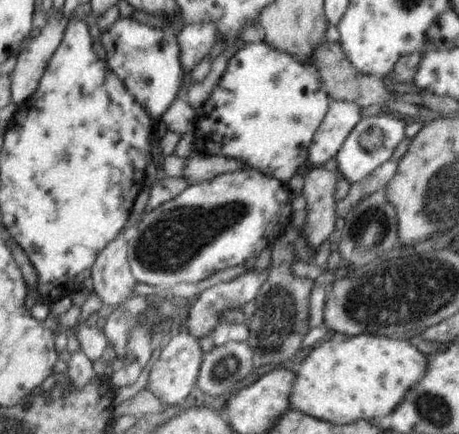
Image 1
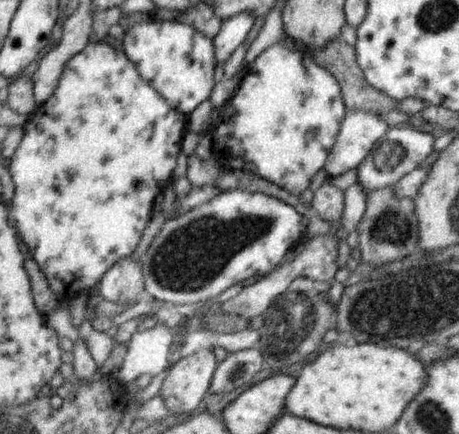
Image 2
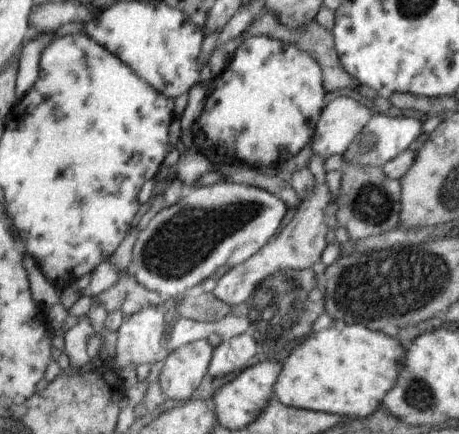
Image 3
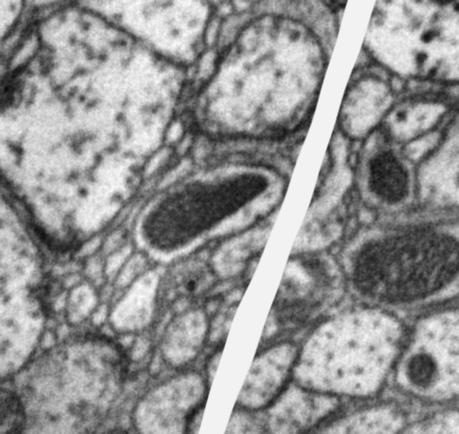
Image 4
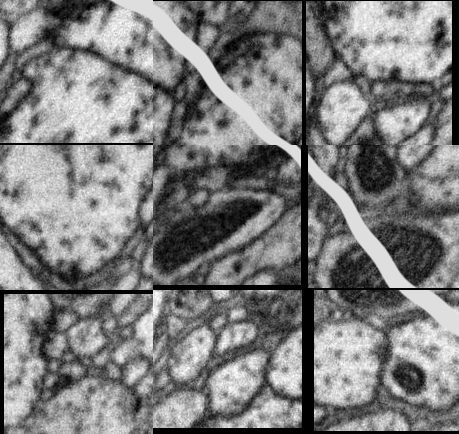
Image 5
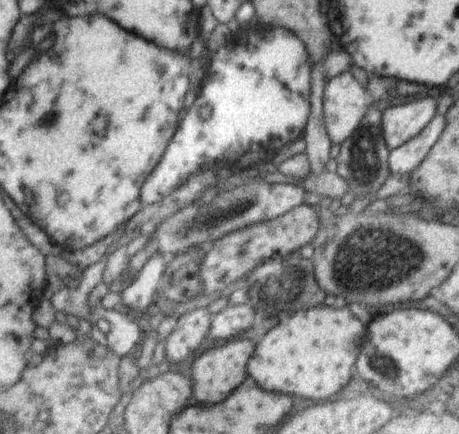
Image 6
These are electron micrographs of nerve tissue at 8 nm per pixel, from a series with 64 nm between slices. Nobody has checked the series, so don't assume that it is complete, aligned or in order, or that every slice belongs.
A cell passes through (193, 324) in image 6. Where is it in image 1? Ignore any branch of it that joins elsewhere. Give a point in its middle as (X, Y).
(171, 379)

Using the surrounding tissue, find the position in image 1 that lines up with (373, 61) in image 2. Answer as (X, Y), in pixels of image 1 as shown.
(350, 50)

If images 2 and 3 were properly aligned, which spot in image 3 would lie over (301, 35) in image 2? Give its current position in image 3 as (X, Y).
(281, 26)

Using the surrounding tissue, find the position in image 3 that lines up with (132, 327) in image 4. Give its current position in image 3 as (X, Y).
(137, 352)

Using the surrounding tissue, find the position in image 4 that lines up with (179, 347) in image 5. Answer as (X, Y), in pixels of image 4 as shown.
(178, 321)

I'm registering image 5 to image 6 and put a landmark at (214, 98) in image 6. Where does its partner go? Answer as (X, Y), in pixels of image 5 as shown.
(206, 116)

